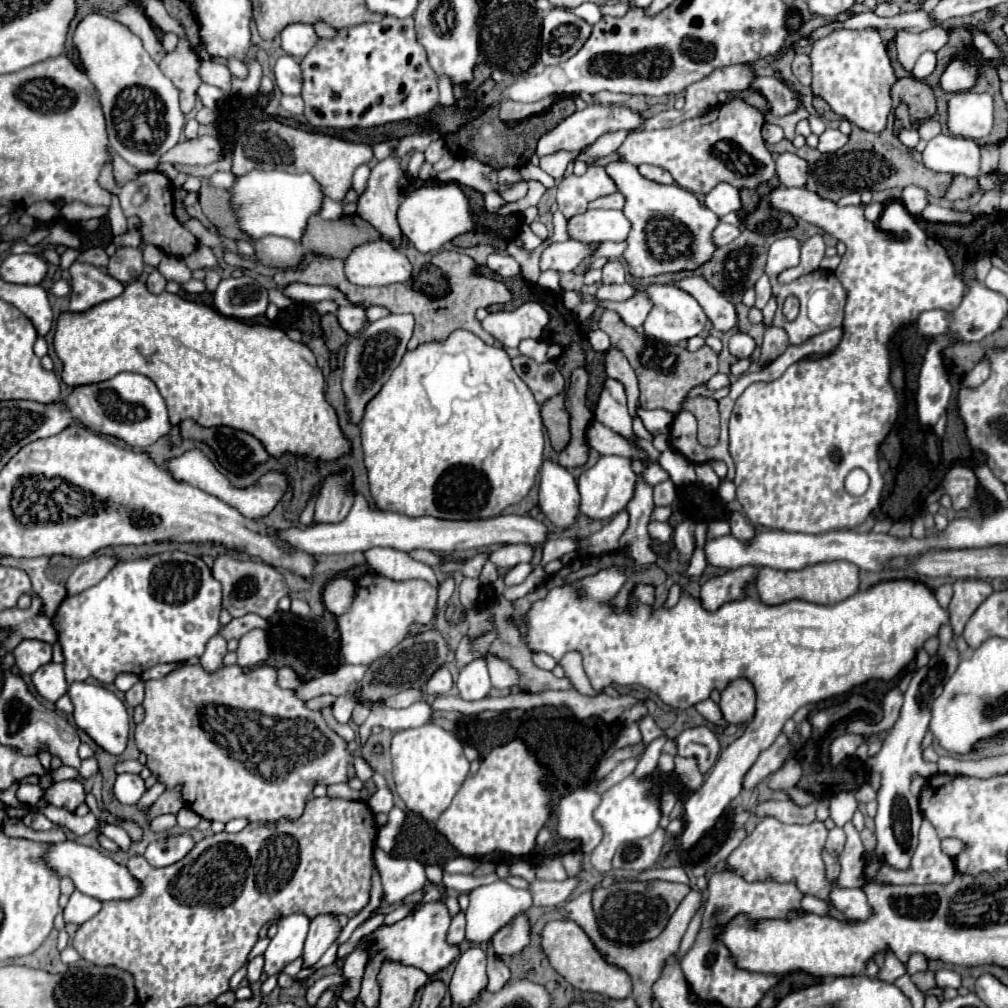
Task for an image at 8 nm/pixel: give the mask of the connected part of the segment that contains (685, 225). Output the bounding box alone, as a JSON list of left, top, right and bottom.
[606,161,718,277]

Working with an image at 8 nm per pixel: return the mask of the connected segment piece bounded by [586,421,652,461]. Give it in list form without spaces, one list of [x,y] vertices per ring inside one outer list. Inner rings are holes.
[[[592,421],[588,425],[586,439],[588,439],[588,445],[592,449],[596,449],[600,455],[622,455],[622,457],[632,455],[632,457],[640,457],[644,461],[652,461],[648,451],[636,451],[622,435],[610,431],[608,427],[604,427],[598,421]]]

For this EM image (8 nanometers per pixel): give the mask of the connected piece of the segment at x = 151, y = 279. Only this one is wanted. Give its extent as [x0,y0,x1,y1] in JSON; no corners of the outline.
[146,271,166,293]

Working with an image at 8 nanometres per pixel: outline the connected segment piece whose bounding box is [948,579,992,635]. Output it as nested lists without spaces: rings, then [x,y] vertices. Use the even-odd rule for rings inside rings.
[[[958,579],[952,583],[954,595],[948,605],[950,625],[956,635],[962,635],[964,625],[972,617],[972,613],[980,607],[980,603],[992,593],[988,581],[982,579]]]

